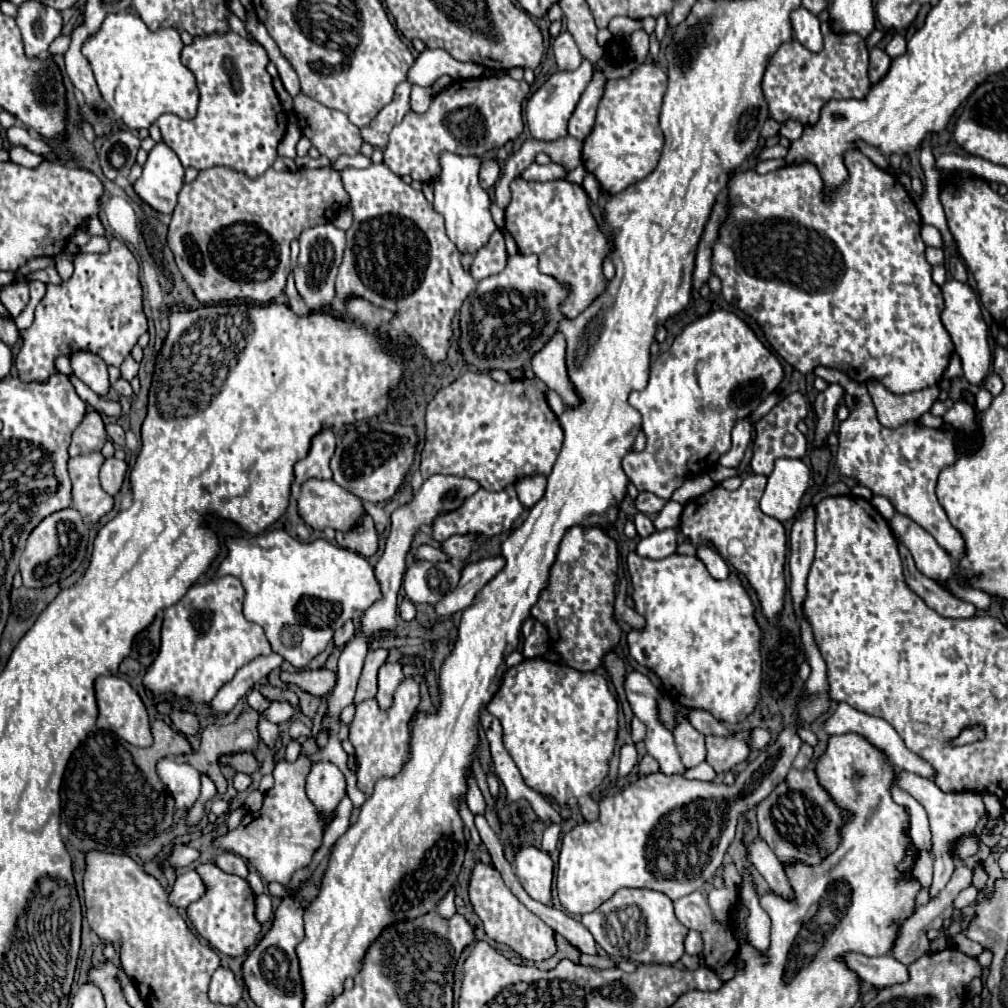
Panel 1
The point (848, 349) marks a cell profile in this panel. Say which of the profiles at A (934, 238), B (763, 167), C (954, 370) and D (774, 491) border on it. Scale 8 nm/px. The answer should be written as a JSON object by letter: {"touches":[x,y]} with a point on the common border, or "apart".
{"A":{"touches":[921,236]},"B":{"touches":[769,171]},"C":{"touches":[947,365]},"D":"apart"}

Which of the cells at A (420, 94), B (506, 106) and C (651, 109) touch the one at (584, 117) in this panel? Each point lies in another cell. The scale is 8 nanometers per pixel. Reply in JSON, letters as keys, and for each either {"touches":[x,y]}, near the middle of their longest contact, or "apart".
{"A":"apart","B":"apart","C":{"touches":[596,111]}}

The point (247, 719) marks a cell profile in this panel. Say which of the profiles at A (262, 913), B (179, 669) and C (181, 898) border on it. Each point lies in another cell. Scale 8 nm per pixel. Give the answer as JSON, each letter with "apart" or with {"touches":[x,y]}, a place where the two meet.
{"A":"apart","B":"apart","C":"apart"}

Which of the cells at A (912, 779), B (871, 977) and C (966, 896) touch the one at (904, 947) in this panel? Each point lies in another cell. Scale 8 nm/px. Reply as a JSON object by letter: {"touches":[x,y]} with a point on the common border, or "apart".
{"A":{"touches":[947,881]},"B":{"touches":[898,960]},"C":{"touches":[957,894]}}

